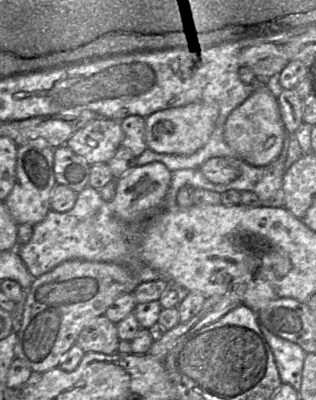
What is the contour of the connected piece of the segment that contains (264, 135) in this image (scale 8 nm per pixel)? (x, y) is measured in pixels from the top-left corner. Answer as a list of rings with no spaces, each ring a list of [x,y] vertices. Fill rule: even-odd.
[[[256,79],[256,90],[228,115],[223,131],[225,142],[238,158],[256,167],[268,165],[278,158],[286,136],[277,99],[264,84],[266,81]]]

